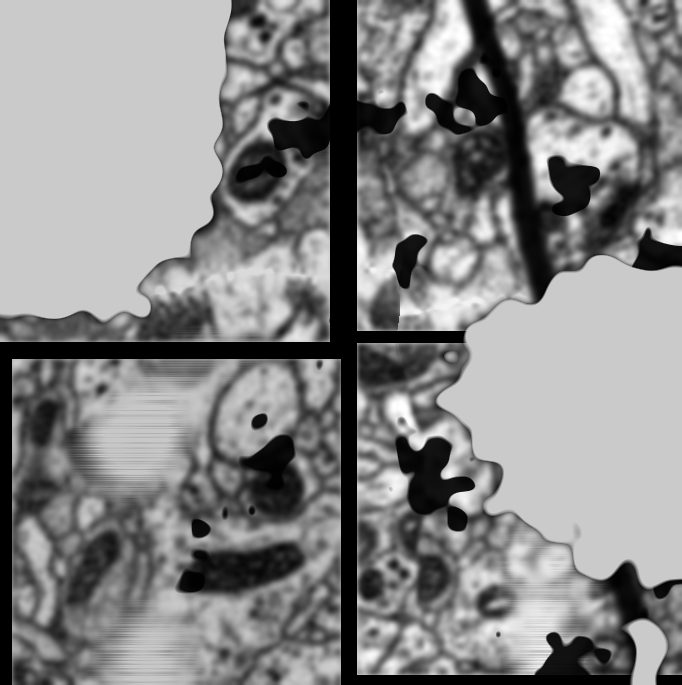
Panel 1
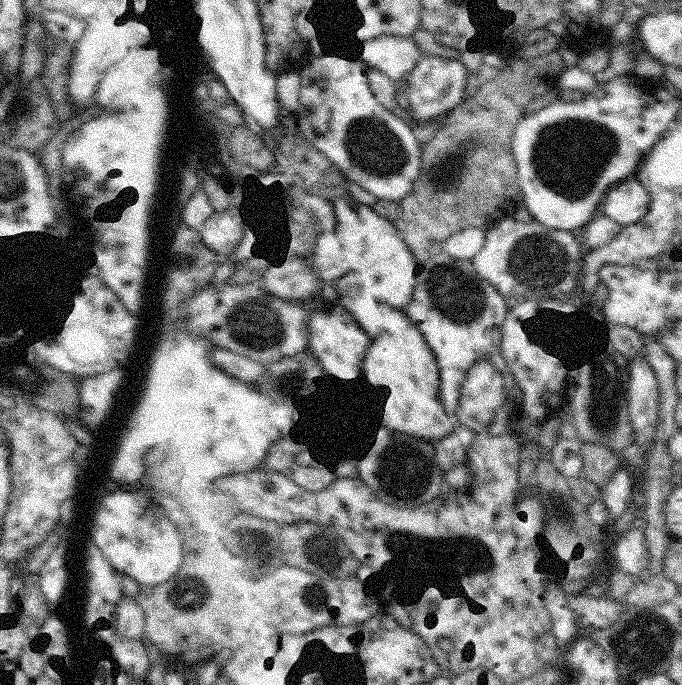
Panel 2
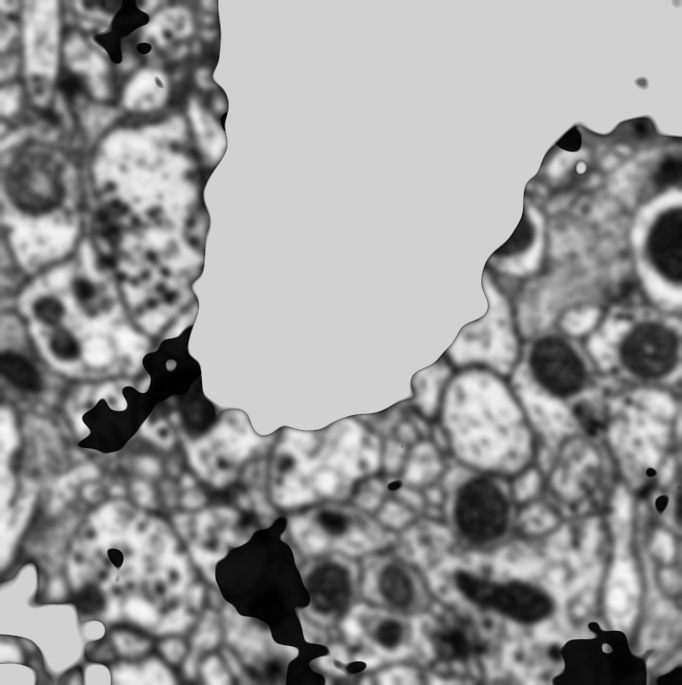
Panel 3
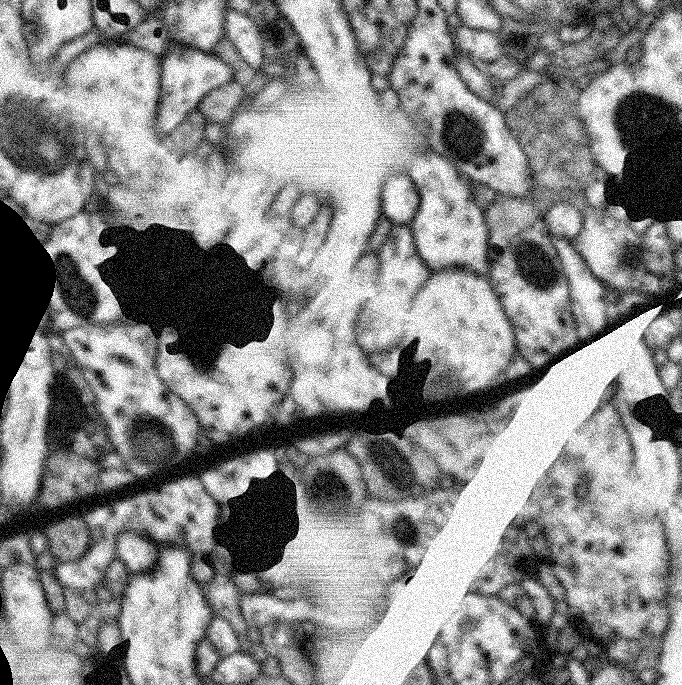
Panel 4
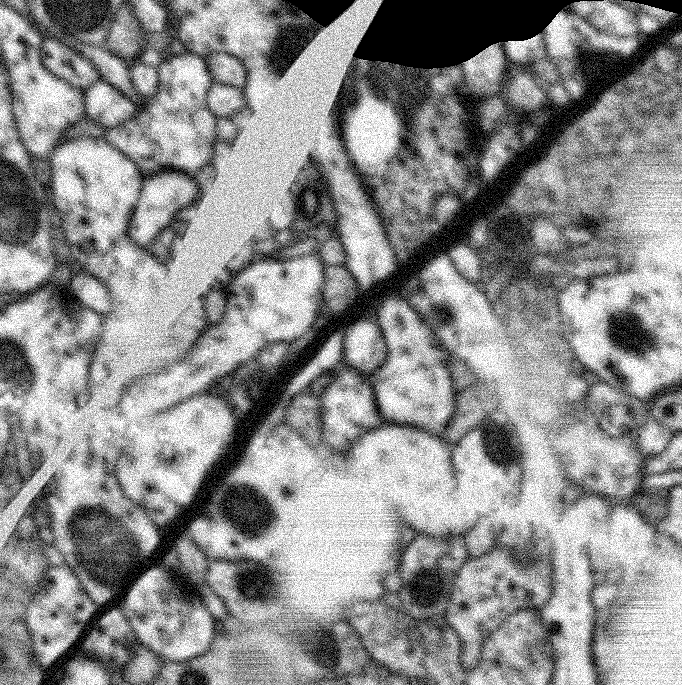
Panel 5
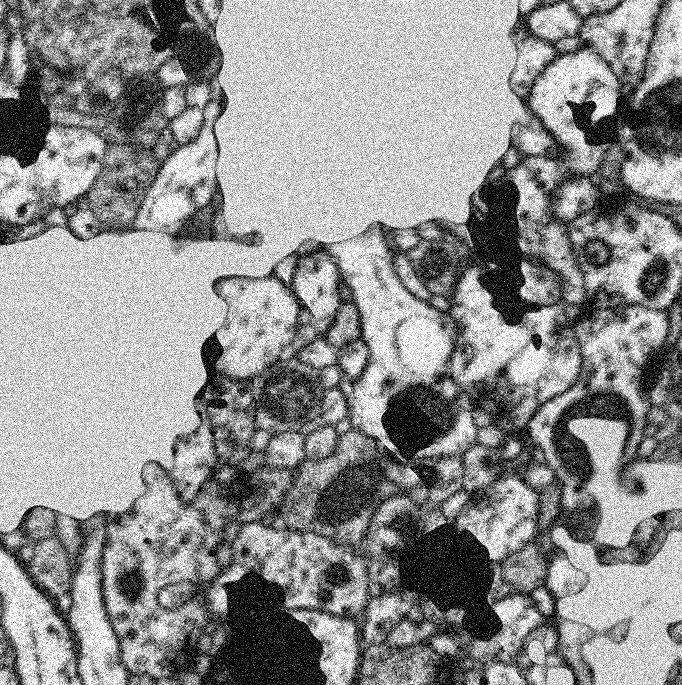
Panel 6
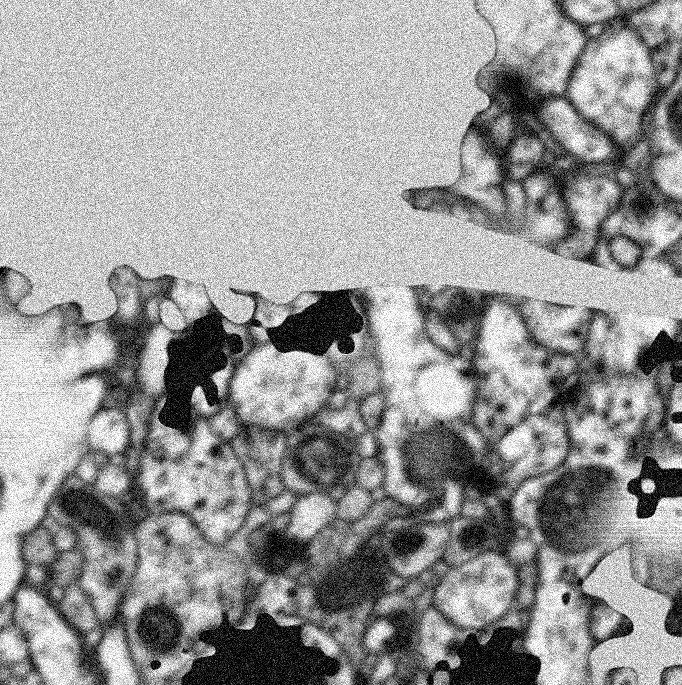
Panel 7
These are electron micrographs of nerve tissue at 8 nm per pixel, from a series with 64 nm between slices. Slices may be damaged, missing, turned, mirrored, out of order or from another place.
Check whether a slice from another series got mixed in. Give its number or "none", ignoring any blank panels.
none

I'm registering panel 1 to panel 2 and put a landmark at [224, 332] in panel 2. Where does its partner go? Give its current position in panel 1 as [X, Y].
[432, 362]

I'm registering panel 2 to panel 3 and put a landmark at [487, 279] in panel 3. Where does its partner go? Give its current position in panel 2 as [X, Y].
[367, 205]

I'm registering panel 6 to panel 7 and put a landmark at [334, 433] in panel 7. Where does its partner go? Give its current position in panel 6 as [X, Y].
[299, 368]

